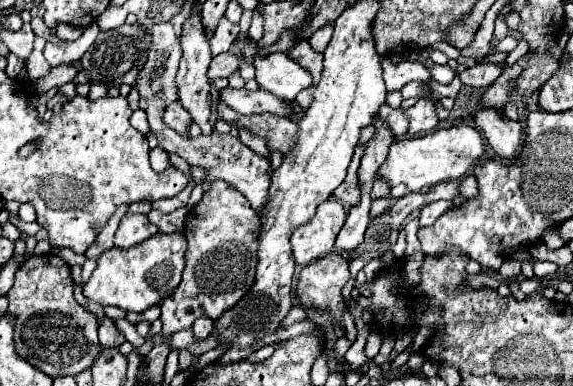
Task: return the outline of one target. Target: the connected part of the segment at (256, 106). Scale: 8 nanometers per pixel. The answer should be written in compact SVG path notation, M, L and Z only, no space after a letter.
M227 86L225 90L221 90L221 102L229 104L235 112L243 116L271 112L275 116L291 118L295 114L291 102L283 98L275 98L275 94L267 94L267 90L249 92L249 90L233 90Z

